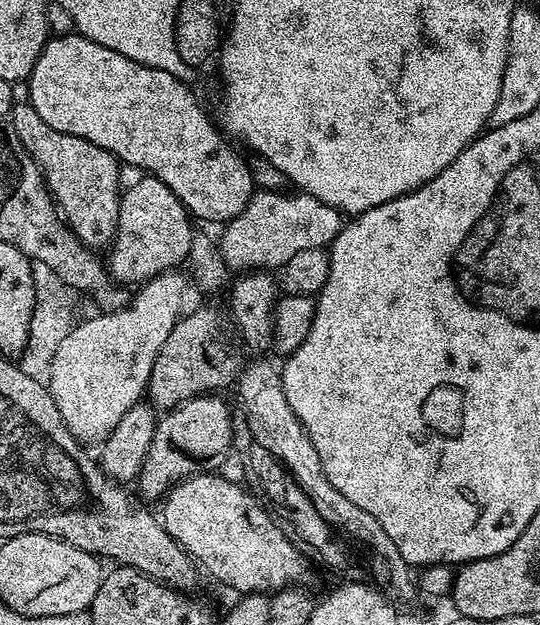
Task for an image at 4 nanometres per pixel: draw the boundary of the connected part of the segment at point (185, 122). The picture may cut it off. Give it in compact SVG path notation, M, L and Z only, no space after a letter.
M70 33L48 38L47 44L41 49L41 57L37 57L37 65L33 65L31 70L29 86L31 86L31 96L29 96L31 108L41 117L41 121L45 121L45 125L53 125L53 129L61 129L61 133L69 133L73 137L85 137L85 141L93 141L93 145L101 145L101 149L113 153L120 164L127 166L128 163L131 167L140 167L143 170L140 172L160 179L165 185L169 185L169 189L173 189L173 193L196 220L204 219L207 223L226 225L239 216L245 209L245 205L249 205L251 196L257 190L257 184L251 176L250 169L247 168L246 161L226 143L228 140L224 132L216 124L216 128L211 124L210 119L203 112L202 105L199 104L198 97L191 92L192 88L177 77L173 77L173 73L165 73L165 69L153 69L149 65L129 61L129 57L121 57L121 53L113 53L113 49L105 49L105 45L97 45L97 41L89 41L81 34Z

